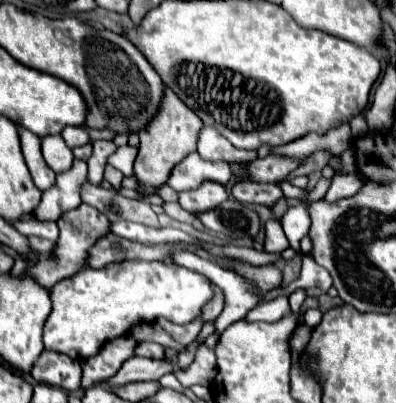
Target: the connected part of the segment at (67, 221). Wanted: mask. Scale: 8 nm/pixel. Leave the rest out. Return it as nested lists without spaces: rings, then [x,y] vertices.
[[[86,203],[78,205],[76,209],[70,209],[70,211],[62,213],[60,219],[56,221],[56,225],[60,229],[60,237],[58,237],[58,245],[52,251],[52,255],[56,255],[58,261],[48,261],[46,259],[46,261],[40,261],[40,265],[32,265],[32,267],[26,269],[26,273],[30,277],[34,277],[40,285],[44,285],[48,289],[52,285],[56,285],[58,281],[62,281],[62,279],[78,273],[80,269],[84,269],[86,267],[88,249],[96,243],[96,239],[100,239],[102,235],[106,235],[108,227],[110,227],[108,219],[104,215],[96,215],[96,209],[90,207],[90,205],[86,205]]]

